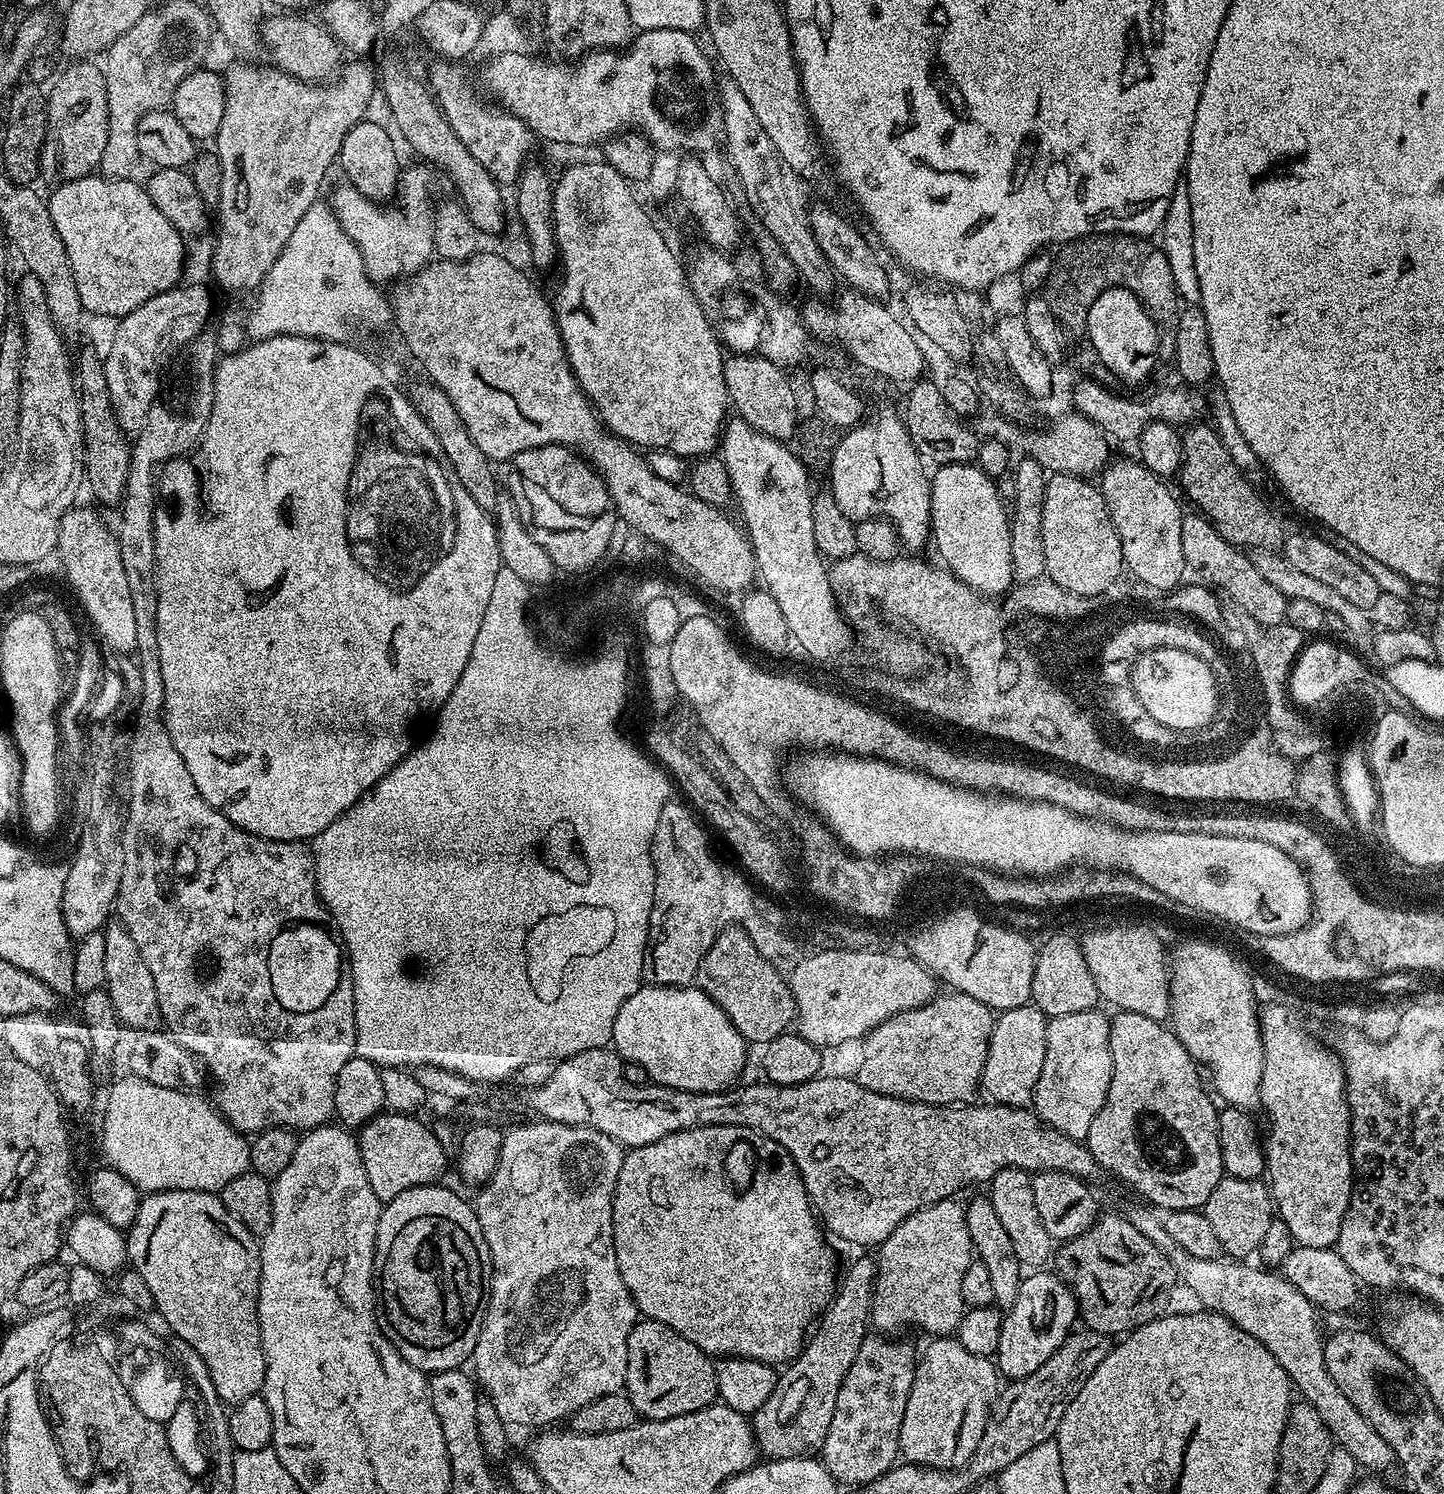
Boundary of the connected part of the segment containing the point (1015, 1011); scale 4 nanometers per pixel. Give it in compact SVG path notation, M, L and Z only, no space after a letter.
M1027 1004L1022 1007L1005 1009L994 1023L987 1059L983 1068L981 1087L993 1097L995 1103L1005 1106L1027 1107L1033 1099L1038 1078L1046 1056L1046 1030L1048 1018L1039 1009Z

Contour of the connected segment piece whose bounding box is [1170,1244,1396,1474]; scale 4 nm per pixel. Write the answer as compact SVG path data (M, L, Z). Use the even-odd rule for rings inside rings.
M1171 1245L1172 1268L1186 1285L1198 1290L1198 1294L1208 1302L1214 1311L1227 1317L1229 1321L1239 1326L1243 1332L1254 1339L1263 1342L1274 1358L1285 1365L1289 1373L1308 1373L1308 1381L1297 1381L1296 1388L1318 1413L1328 1423L1330 1431L1337 1435L1337 1443L1346 1447L1361 1469L1368 1469L1372 1474L1384 1474L1395 1467L1395 1452L1373 1426L1358 1412L1333 1379L1324 1369L1324 1346L1322 1336L1319 1336L1312 1325L1312 1319L1317 1314L1315 1305L1300 1290L1275 1271L1262 1266L1248 1266L1234 1260L1220 1261L1220 1258L1202 1259L1182 1250L1179 1245ZM1289 1356L1288 1360L1286 1359ZM1351 1428L1351 1434L1342 1434Z

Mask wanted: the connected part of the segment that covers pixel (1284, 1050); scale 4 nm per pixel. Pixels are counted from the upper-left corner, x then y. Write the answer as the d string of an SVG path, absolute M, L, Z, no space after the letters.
M1276 1002L1259 1013L1264 1041L1264 1069L1260 1094L1263 1111L1284 1112L1266 1132L1266 1180L1270 1185L1275 1211L1286 1222L1293 1241L1302 1248L1332 1248L1343 1228L1344 1215L1352 1200L1354 1173L1350 1124L1336 1116L1308 1116L1299 1120L1292 1112L1349 1111L1344 1065L1323 1052L1311 1031L1303 1030L1303 1021L1294 1018Z

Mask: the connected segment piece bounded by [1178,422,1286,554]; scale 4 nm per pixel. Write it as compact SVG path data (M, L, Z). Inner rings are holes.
M1197 422L1183 433L1184 458L1180 461L1178 481L1199 511L1214 525L1220 537L1241 550L1260 548L1261 553L1276 554L1284 547L1286 531L1268 504L1248 485L1240 468L1228 457L1220 436L1205 422Z

